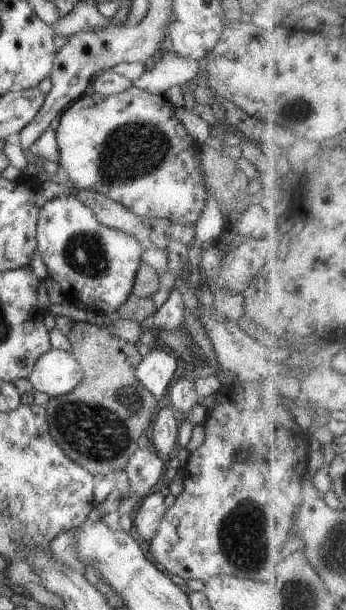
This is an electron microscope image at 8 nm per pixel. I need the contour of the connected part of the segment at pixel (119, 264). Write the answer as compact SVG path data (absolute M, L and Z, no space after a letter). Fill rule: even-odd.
M78 196L54 198L40 208L37 253L44 260L47 277L60 284L68 299L94 311L115 317L114 312L131 296L144 252L142 244L134 236L102 226Z

